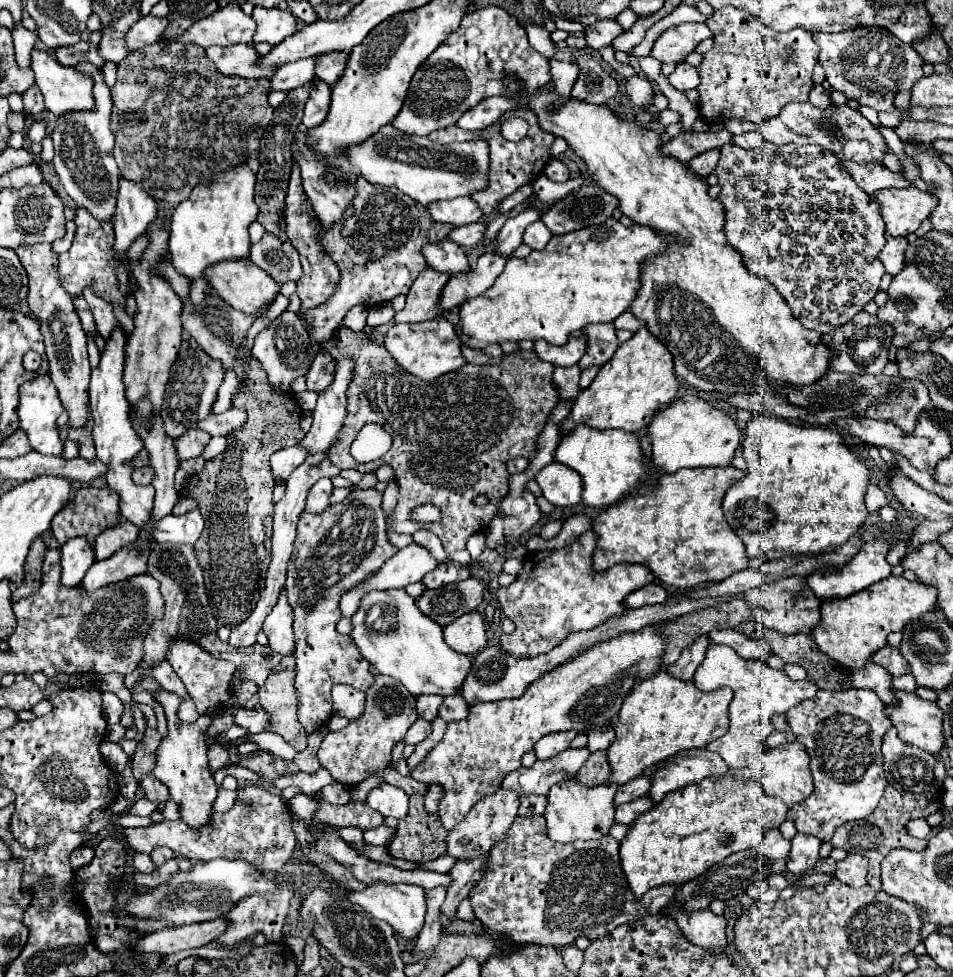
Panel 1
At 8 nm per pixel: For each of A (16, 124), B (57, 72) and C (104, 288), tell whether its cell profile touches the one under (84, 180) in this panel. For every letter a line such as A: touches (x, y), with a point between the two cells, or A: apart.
A: apart
B: touches (91, 94)
C: touches (92, 215)

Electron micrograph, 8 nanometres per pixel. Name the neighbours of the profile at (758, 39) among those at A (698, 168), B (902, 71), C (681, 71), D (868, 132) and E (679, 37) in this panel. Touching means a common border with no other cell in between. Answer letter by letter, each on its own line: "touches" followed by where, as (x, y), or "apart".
A: apart
B: touches (817, 45)
C: touches (699, 78)
D: touches (782, 110)
E: touches (710, 29)

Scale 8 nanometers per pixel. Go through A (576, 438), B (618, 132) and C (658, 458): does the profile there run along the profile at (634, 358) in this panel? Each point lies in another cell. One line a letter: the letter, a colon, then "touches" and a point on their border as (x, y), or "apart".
A: touches (598, 428)
B: touches (668, 350)
C: touches (658, 409)

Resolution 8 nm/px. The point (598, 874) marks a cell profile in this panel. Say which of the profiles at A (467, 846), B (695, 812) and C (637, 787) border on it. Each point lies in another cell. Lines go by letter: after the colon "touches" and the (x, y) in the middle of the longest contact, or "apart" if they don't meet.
A: touches (504, 835)
B: touches (624, 876)
C: apart

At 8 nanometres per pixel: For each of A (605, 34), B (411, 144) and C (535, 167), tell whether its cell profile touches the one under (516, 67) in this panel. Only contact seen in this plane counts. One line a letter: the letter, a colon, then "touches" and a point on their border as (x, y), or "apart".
A: apart
B: touches (408, 133)
C: touches (442, 128)

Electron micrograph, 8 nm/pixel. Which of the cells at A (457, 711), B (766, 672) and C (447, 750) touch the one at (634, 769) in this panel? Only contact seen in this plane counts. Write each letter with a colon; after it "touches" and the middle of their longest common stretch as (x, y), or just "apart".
A: apart
B: touches (728, 705)
C: touches (631, 690)

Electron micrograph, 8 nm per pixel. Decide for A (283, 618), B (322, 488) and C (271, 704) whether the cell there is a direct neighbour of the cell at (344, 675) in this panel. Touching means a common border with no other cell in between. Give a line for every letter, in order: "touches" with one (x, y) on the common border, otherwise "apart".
A: touches (292, 619)
B: touches (316, 513)
C: touches (297, 705)

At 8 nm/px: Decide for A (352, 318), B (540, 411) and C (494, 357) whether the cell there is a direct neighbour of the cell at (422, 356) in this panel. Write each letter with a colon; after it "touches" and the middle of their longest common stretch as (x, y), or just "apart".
A: apart
B: touches (416, 375)
C: touches (462, 353)

